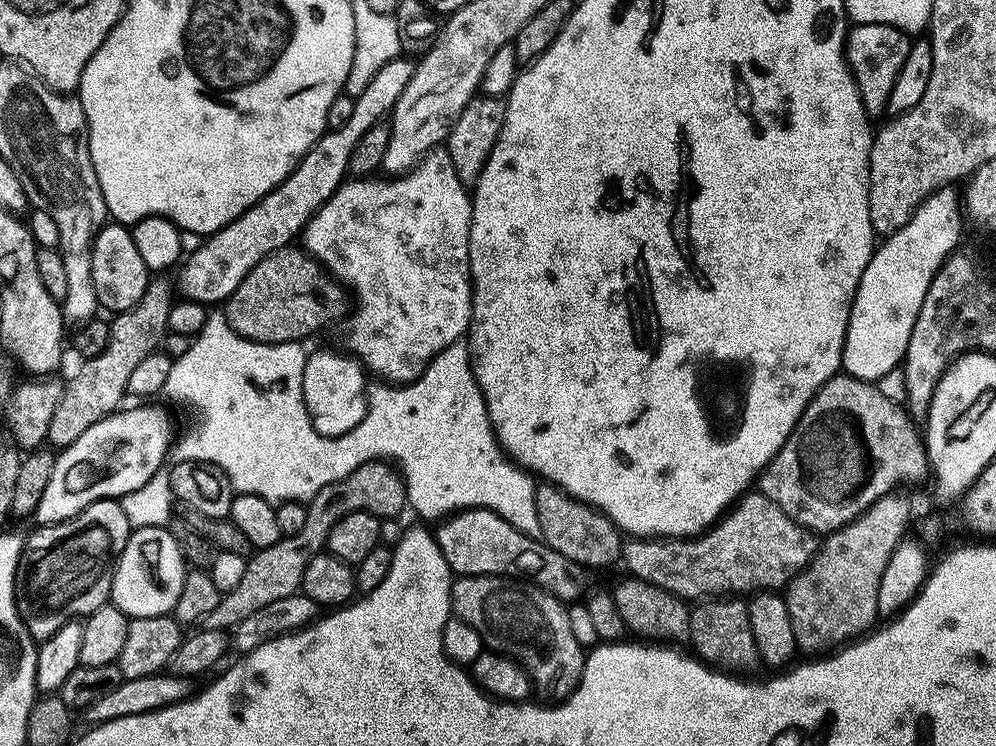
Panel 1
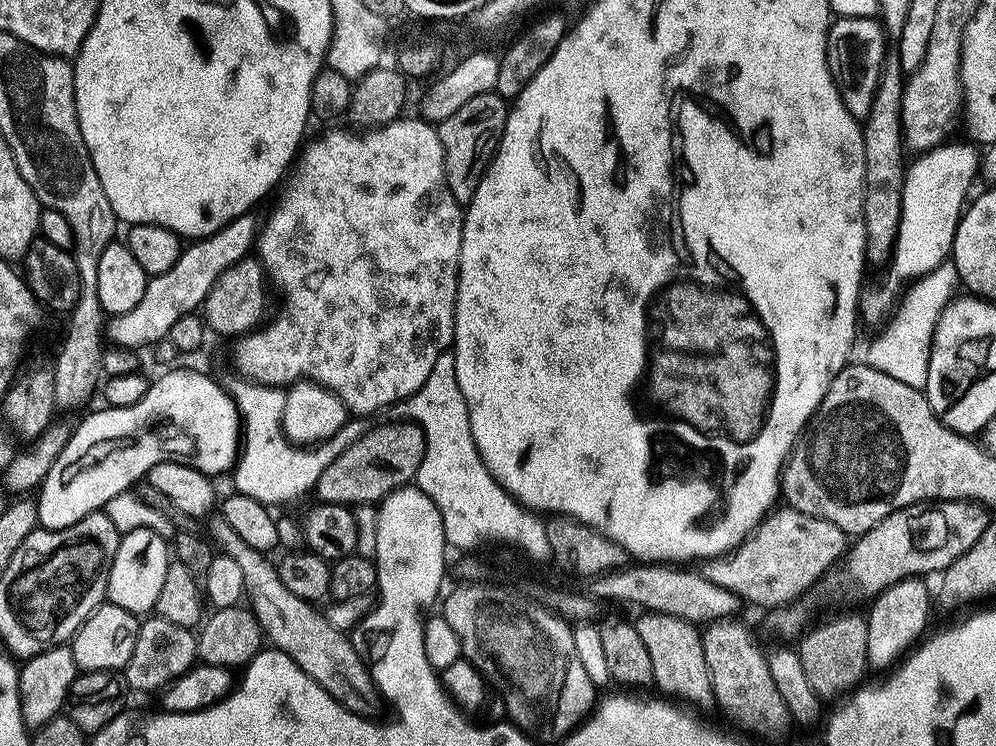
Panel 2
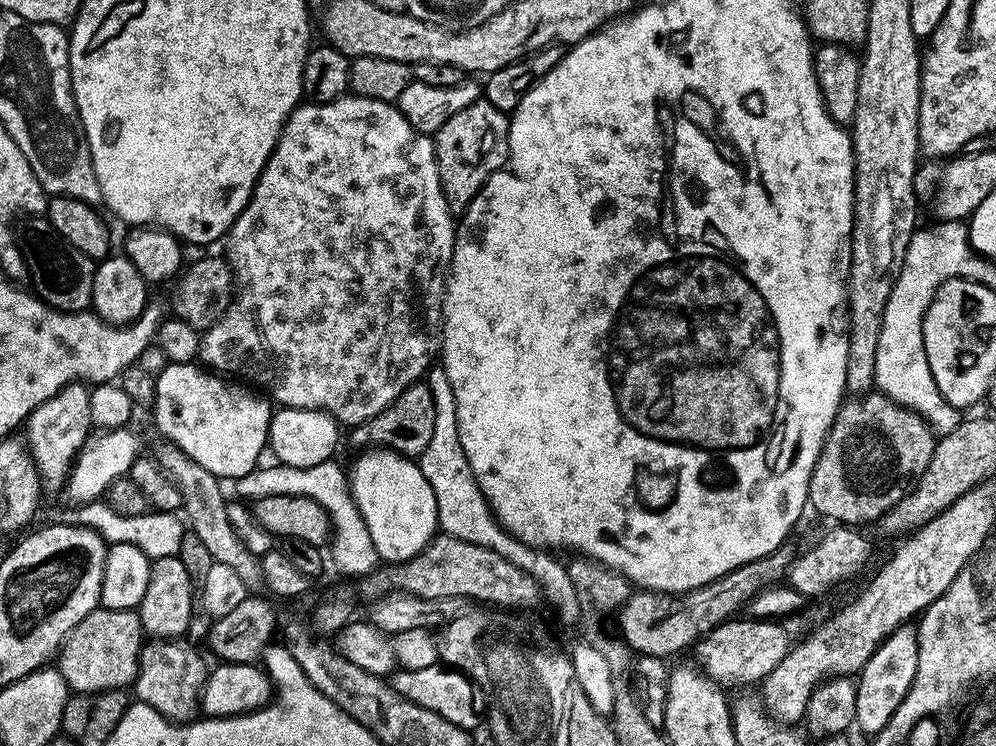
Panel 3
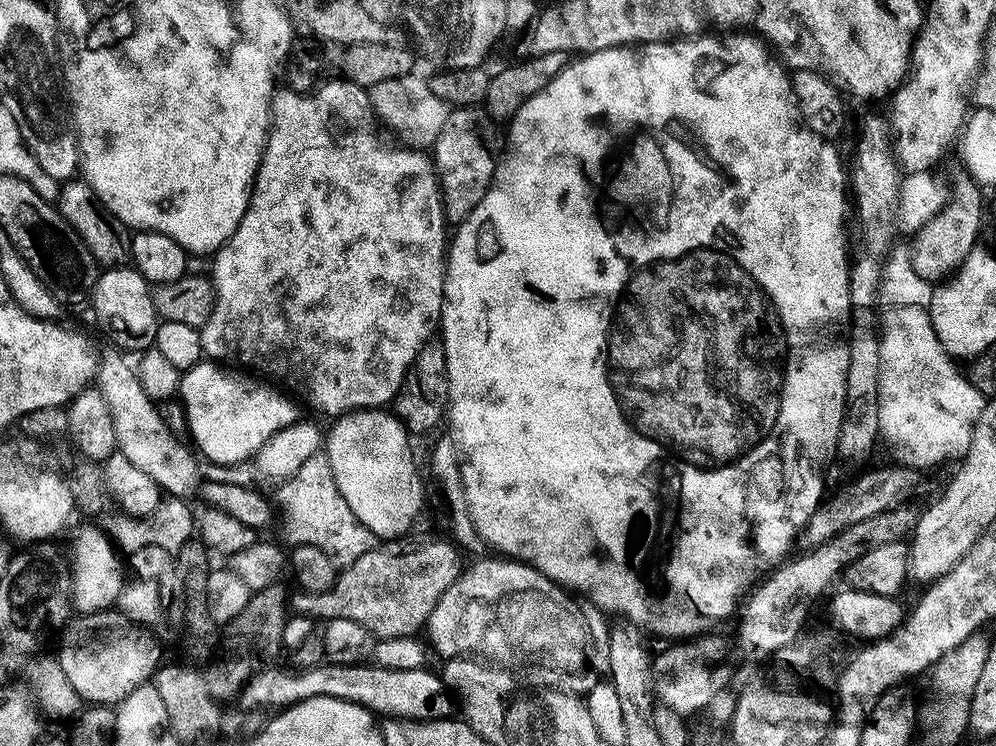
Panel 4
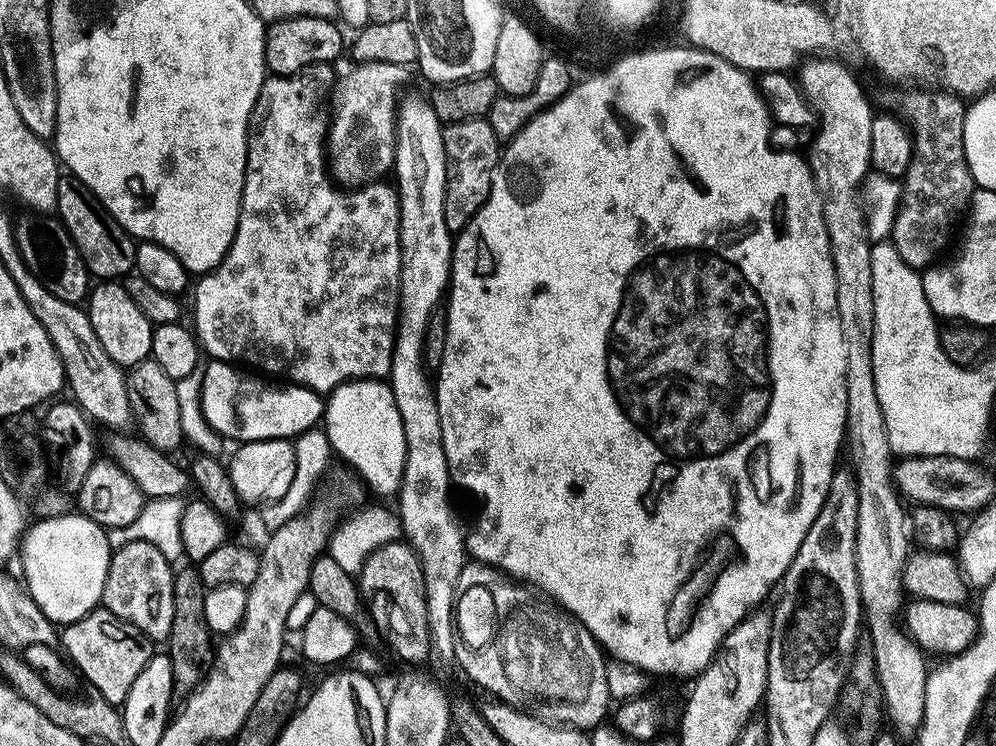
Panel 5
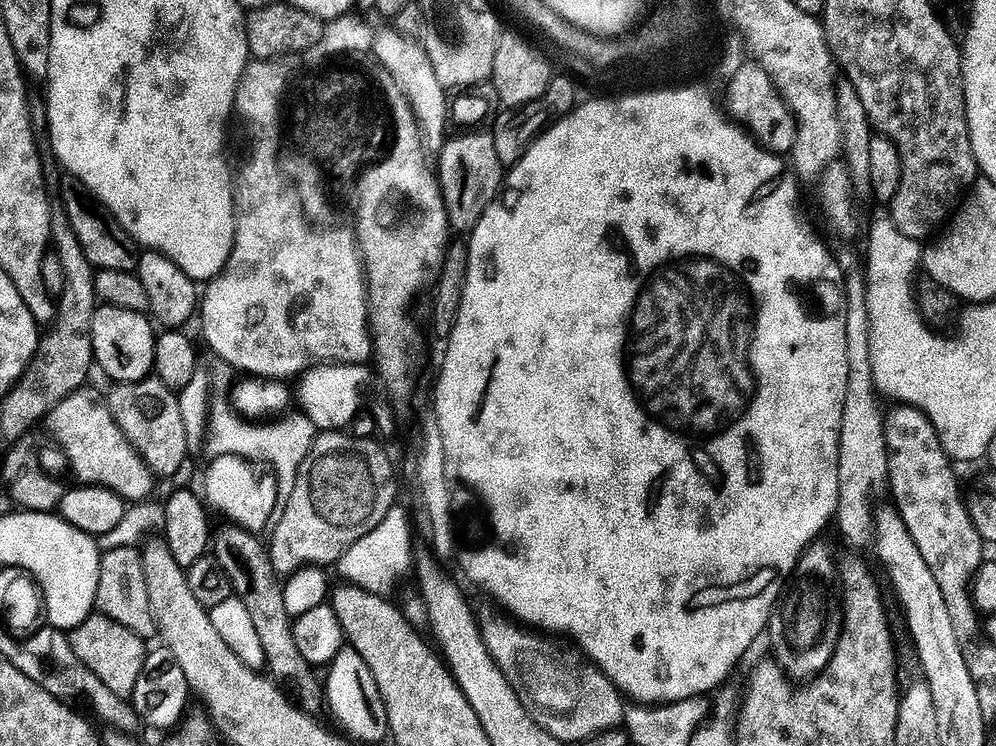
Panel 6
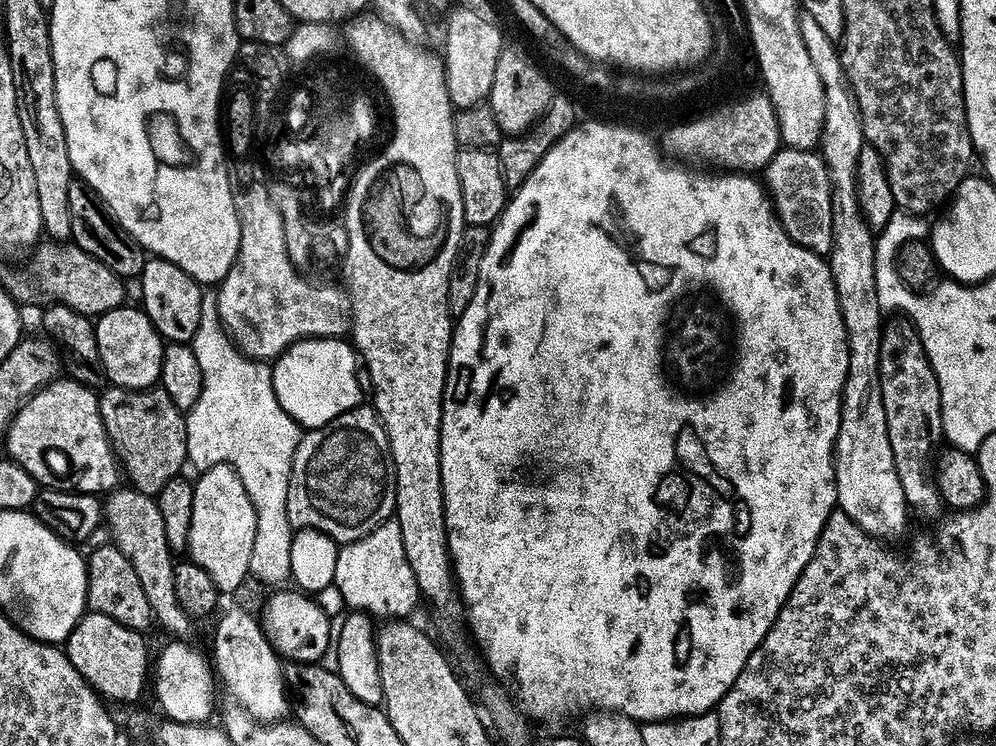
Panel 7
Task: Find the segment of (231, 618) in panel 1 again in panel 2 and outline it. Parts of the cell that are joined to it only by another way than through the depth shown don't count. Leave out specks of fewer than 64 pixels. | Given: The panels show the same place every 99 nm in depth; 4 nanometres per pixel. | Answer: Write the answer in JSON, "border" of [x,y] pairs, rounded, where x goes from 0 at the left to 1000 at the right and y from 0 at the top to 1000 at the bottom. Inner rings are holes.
{"border":[[[388,568],[370,575],[358,588],[323,635],[315,655],[317,668],[325,676],[377,680],[400,655],[415,650],[427,618],[430,594],[421,568],[406,568]]]}

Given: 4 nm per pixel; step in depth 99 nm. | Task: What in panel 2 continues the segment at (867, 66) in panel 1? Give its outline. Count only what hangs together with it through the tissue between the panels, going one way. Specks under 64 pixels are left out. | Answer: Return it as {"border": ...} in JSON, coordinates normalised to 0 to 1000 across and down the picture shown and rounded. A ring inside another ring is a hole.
{"border":[[[843,24],[838,28],[831,52],[831,82],[835,102],[847,125],[847,135],[858,161],[870,164],[878,147],[880,127],[893,90],[894,50],[885,28],[877,24]]]}

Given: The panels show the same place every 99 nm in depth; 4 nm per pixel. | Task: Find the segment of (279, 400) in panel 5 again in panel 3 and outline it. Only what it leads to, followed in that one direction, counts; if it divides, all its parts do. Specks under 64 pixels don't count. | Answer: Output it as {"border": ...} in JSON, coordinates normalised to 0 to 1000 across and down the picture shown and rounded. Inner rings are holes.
{"border":[[[170,488],[166,499],[156,511],[157,568],[169,583],[167,590],[170,597],[181,601],[190,615],[206,626],[222,645],[248,645],[262,621],[261,610],[270,599],[269,578],[273,570],[275,547],[268,535],[260,536],[259,532],[252,531],[241,520],[232,525],[224,512],[226,513],[220,503],[197,488]]]}

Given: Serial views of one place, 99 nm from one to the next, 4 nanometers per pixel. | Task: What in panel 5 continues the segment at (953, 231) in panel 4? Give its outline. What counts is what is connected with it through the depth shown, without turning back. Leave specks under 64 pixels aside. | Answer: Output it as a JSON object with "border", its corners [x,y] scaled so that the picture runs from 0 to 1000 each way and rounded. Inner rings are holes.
{"border":[[[951,121],[920,122],[924,123],[892,123],[888,129],[891,149],[911,168],[919,189],[912,233],[906,241],[908,264],[894,326],[901,332],[909,361],[931,362],[947,345],[944,342],[951,335],[960,299],[969,294],[982,253],[970,212],[973,141]]]}

